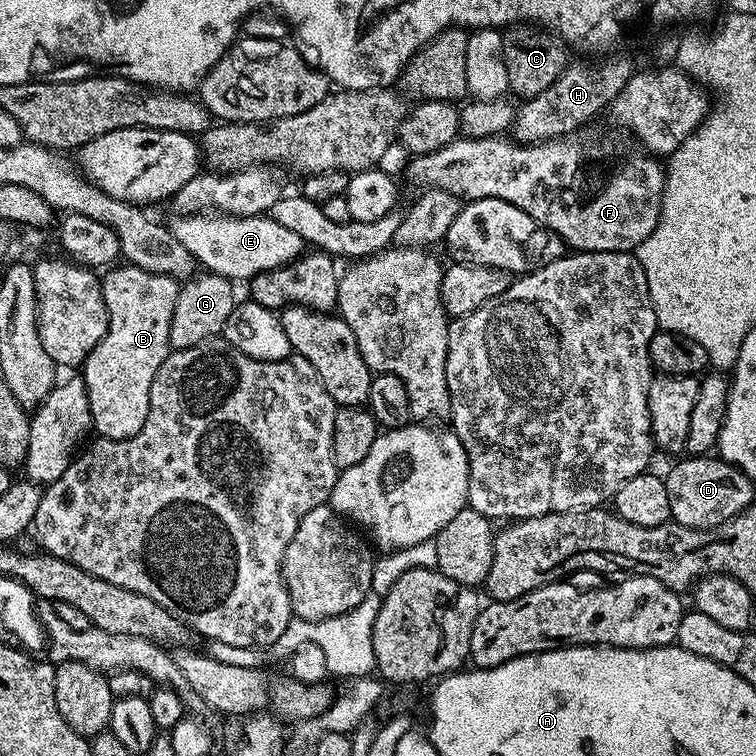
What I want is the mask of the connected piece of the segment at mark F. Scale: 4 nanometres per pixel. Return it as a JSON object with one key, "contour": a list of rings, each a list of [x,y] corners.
{"contour":[[[487,136],[481,140],[451,140],[442,150],[409,159],[412,161],[408,164],[408,176],[420,186],[441,188],[465,201],[498,198],[510,202],[518,206],[518,210],[530,214],[530,218],[537,220],[549,233],[556,235],[557,232],[569,244],[569,249],[578,252],[632,252],[650,236],[660,220],[665,169],[661,161],[647,151],[631,148],[620,140],[592,140],[587,144],[577,138],[557,138],[538,144],[521,144],[504,139],[508,138]]]}

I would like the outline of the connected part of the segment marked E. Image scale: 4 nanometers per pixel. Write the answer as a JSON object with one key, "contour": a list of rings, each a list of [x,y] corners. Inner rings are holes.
{"contour":[[[197,214],[177,219],[170,232],[180,248],[190,250],[193,261],[210,272],[226,276],[233,282],[251,281],[253,276],[271,268],[291,264],[305,251],[304,239],[286,226],[278,226],[271,215],[230,216],[227,214]]]}

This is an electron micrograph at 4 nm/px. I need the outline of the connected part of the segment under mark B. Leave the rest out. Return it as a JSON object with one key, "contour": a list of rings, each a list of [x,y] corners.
{"contour":[[[131,262],[125,265],[103,273],[108,329],[82,365],[92,428],[105,440],[128,440],[146,426],[150,386],[170,351],[170,318],[180,293],[177,277],[148,272]]]}

